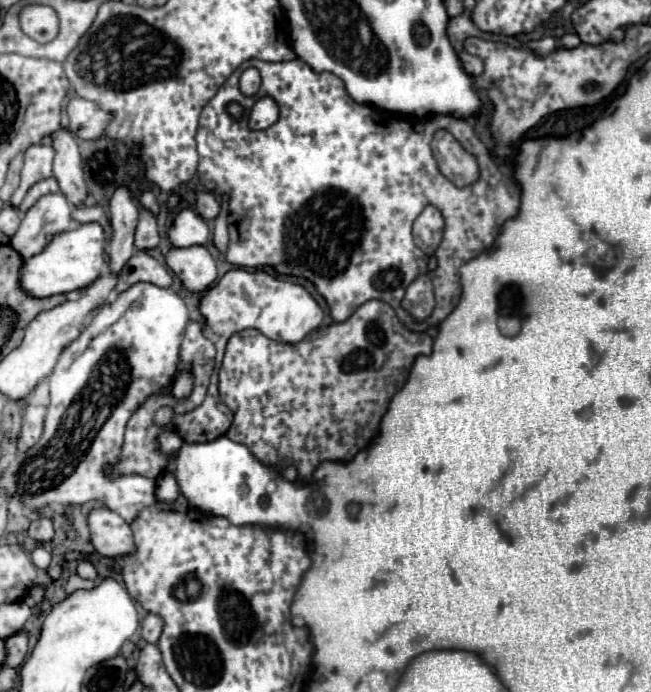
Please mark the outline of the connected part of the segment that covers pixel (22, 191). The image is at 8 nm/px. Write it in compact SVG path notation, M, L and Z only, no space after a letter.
M47 144L31 146L25 150L25 166L21 170L21 184L11 196L11 206L17 208L33 184L53 176L53 170L51 170L53 158L55 158L55 150L53 146L47 146Z

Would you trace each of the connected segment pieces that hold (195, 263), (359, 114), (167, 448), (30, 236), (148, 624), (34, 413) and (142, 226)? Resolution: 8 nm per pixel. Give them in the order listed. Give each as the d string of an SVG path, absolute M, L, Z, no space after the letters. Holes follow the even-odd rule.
M205 246L171 248L165 256L167 266L181 278L187 290L203 292L217 278L217 266Z
M295 58L289 62L263 62L263 60L247 60L241 64L217 92L217 96L203 108L197 130L197 148L199 148L199 168L197 176L205 190L213 194L229 194L229 218L237 228L237 238L231 238L227 248L227 260L241 268L261 268L275 266L279 274L291 274L311 280L317 290L325 296L331 316L335 322L347 320L355 308L365 304L367 300L383 300L391 304L399 316L399 320L411 332L425 332L431 326L439 326L459 302L461 282L459 268L463 262L487 250L505 220L517 214L521 192L511 180L511 176L497 166L487 146L475 136L469 122L453 118L453 116L427 116L425 120L403 120L391 116L387 112L369 108L365 104L357 104L345 92L343 80L331 72L313 72L303 60ZM255 66L261 72L263 84L255 96L243 96L237 82L239 74ZM261 96L269 96L281 108L279 120L261 132L251 132L247 126L247 114L253 108L255 100ZM239 102L245 108L245 116L241 120L233 120L227 114L227 104ZM443 128L459 140L459 144L479 158L479 180L467 188L457 188L451 184L437 168L435 158L431 154L431 138ZM207 134L217 136L223 142L207 142ZM425 206L437 206L443 210L445 232L439 248L435 250L437 268L427 268L427 254L423 254L413 244L411 226L415 218L421 214ZM427 274L435 286L437 306L433 316L423 324L417 324L401 306L401 298L405 288L419 276Z
M171 430L163 432L163 434L159 436L159 442L161 442L161 450L163 450L167 456L175 456L177 450L181 448L181 444L183 444L183 440L181 440L175 432L171 432Z
M61 192L47 194L29 208L15 232L11 246L27 260L39 254L53 236L65 232L71 222L71 204L67 204Z
M147 614L147 618L141 624L141 636L149 644L157 644L163 630L163 620L157 614Z
M29 404L23 414L23 426L21 436L17 440L17 450L27 452L31 446L35 446L43 434L43 422L45 422L45 406L33 406Z
M145 208L139 210L139 224L135 232L135 248L137 250L153 250L159 244L159 232L157 232L157 220L153 214L149 214Z

